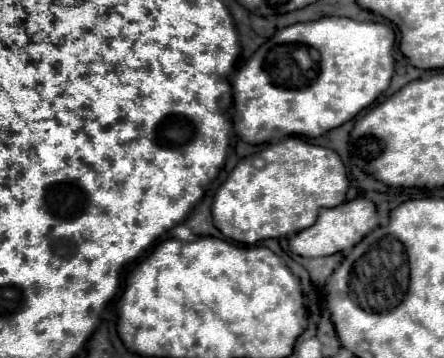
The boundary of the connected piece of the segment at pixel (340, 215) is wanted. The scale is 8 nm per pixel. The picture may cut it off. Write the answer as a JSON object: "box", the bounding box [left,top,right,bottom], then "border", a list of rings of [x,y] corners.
{"box":[289,198,377,258],"border":[[[355,198],[351,202],[345,202],[335,208],[325,208],[319,212],[319,218],[313,226],[301,230],[293,238],[289,238],[291,252],[303,256],[303,258],[317,258],[317,256],[331,256],[343,250],[351,250],[355,244],[359,244],[373,228],[377,228],[377,210],[375,204],[367,198]]]}

